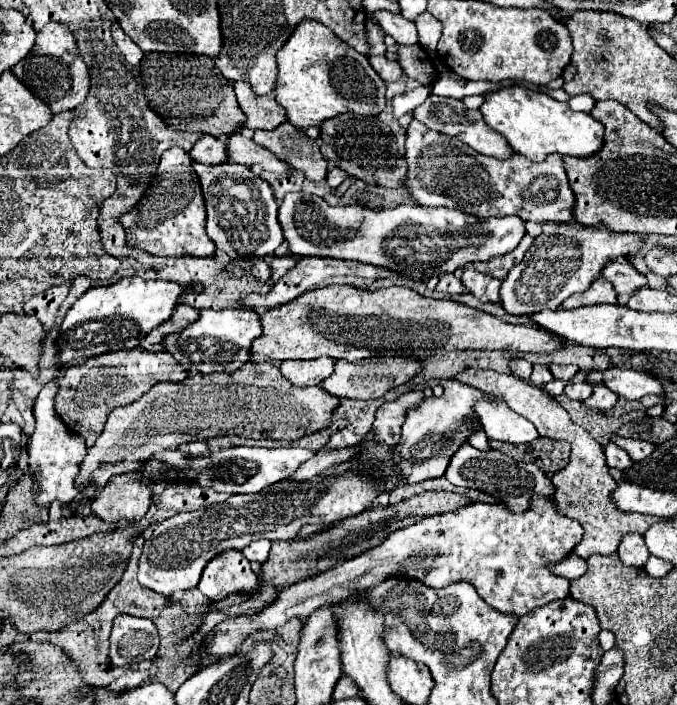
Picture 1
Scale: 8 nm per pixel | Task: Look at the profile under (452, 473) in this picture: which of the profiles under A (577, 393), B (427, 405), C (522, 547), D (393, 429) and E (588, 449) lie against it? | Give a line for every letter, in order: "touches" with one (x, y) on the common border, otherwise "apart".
A: apart
B: touches (453, 456)
C: touches (523, 510)
D: apart
E: touches (554, 487)

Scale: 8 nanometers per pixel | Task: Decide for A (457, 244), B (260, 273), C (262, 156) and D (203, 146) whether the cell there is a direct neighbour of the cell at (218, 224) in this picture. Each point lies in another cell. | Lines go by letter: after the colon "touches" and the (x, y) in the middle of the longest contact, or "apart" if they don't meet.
A: touches (279, 224)
B: touches (259, 257)
C: touches (239, 163)
D: touches (210, 164)

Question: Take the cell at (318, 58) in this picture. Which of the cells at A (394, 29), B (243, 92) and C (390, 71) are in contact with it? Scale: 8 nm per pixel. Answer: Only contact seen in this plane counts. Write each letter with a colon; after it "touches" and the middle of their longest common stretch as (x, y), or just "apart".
A: apart
B: touches (281, 105)
C: touches (375, 71)

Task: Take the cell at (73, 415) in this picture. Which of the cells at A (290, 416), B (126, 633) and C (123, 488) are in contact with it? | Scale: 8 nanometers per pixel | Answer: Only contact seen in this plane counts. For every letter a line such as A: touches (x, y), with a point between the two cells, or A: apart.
A: touches (134, 401)
B: apart
C: apart

